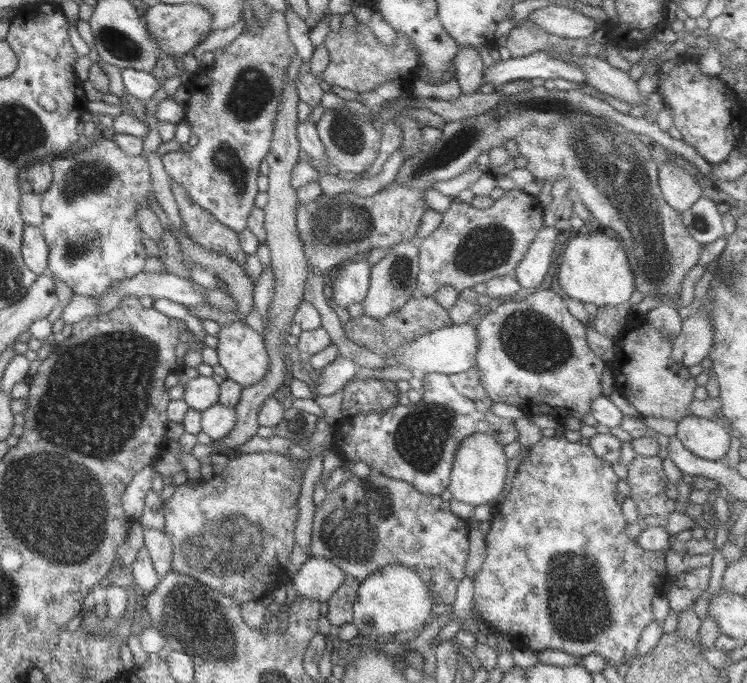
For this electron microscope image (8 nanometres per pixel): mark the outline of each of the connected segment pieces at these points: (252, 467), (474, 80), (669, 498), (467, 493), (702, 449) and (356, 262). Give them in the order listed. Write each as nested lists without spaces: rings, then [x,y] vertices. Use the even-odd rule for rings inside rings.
[[[257,452],[257,454],[240,454],[233,460],[229,460],[227,465],[219,474],[213,474],[210,480],[204,481],[200,480],[195,486],[187,485],[187,483],[182,483],[180,485],[174,486],[174,491],[167,498],[167,501],[162,502],[163,510],[163,534],[169,538],[173,546],[173,554],[171,554],[171,572],[177,572],[177,574],[183,574],[197,580],[197,582],[203,583],[205,586],[211,588],[210,590],[216,591],[217,593],[223,594],[227,598],[231,598],[233,601],[241,605],[245,601],[249,601],[245,597],[248,593],[252,595],[252,600],[259,600],[264,594],[269,594],[272,591],[273,586],[277,587],[277,584],[283,582],[283,578],[287,578],[283,574],[285,565],[289,558],[289,552],[293,548],[294,543],[294,524],[296,521],[296,516],[298,508],[296,507],[296,498],[298,497],[298,492],[300,489],[300,480],[302,475],[302,470],[304,469],[306,463],[300,464],[300,466],[294,466],[291,463],[291,458],[288,459],[286,456],[281,456],[281,454],[276,454],[275,452]]]
[[[471,46],[458,48],[452,63],[455,72],[454,79],[457,80],[460,93],[478,92],[478,88],[483,84],[483,70],[485,68],[481,62],[479,51],[473,50]]]
[[[636,455],[626,466],[629,498],[635,503],[639,515],[665,517],[675,510],[674,496],[661,463],[657,456],[643,458]]]
[[[485,432],[485,434],[471,434],[459,442],[454,453],[447,485],[449,494],[457,502],[471,504],[474,507],[479,504],[491,505],[493,500],[498,500],[505,482],[507,459],[502,445],[494,441],[495,432]]]
[[[687,415],[676,422],[674,436],[702,460],[724,460],[729,449],[729,432],[713,418]]]
[[[359,257],[344,263],[336,272],[330,286],[331,299],[337,306],[347,309],[363,300],[368,288],[369,267],[365,257]]]

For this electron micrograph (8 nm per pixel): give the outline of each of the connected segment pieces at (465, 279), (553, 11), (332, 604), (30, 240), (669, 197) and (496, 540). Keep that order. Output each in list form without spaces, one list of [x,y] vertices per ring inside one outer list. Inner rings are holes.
[[[517,188],[505,191],[503,197],[493,199],[493,203],[484,209],[477,209],[477,206],[466,205],[455,199],[447,210],[441,213],[437,228],[418,242],[418,271],[414,297],[431,297],[433,291],[441,286],[451,287],[459,293],[463,288],[471,288],[489,279],[513,274],[516,264],[523,258],[535,233],[543,227],[542,217],[543,210],[537,197]]]
[[[555,4],[531,11],[527,19],[531,19],[545,33],[566,39],[587,40],[597,29],[594,19]]]
[[[346,577],[337,587],[337,591],[326,601],[327,612],[325,618],[329,620],[332,628],[352,621],[352,605],[356,598],[360,581]]]
[[[25,225],[23,227],[20,252],[25,266],[33,274],[47,273],[48,246],[35,225]]]
[[[671,159],[659,163],[656,170],[661,196],[675,212],[681,214],[701,197],[696,173],[682,169]]]
[[[557,434],[553,437],[541,437],[528,450],[526,460],[517,466],[511,481],[509,493],[505,494],[503,502],[497,502],[495,514],[489,521],[489,530],[484,536],[485,556],[479,571],[472,576],[472,607],[476,609],[481,622],[493,628],[494,632],[502,632],[510,638],[515,649],[531,649],[543,651],[545,649],[565,652],[575,659],[586,654],[599,654],[611,664],[627,663],[627,660],[637,654],[637,639],[641,631],[654,620],[650,610],[653,596],[663,592],[669,576],[665,572],[665,551],[648,551],[637,545],[625,534],[627,523],[621,514],[620,504],[614,498],[615,486],[619,479],[612,472],[611,466],[592,454],[588,445],[569,442],[564,436]]]

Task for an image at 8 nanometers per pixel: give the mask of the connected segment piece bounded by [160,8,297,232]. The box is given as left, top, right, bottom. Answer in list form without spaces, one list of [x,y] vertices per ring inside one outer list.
[[[267,8],[267,11],[269,18],[263,24],[259,24],[259,20],[253,16],[248,29],[242,30],[229,45],[213,52],[212,64],[205,67],[205,76],[209,78],[209,84],[203,90],[205,94],[203,100],[209,104],[203,104],[201,108],[201,99],[198,99],[193,110],[189,101],[187,106],[183,106],[183,121],[189,125],[190,133],[197,138],[197,143],[186,152],[170,151],[160,158],[170,182],[179,184],[197,206],[233,232],[245,228],[245,220],[254,206],[254,196],[258,193],[259,161],[265,158],[265,153],[269,149],[281,87],[285,85],[285,79],[289,79],[287,67],[291,56],[297,54],[295,46],[287,36],[285,16],[277,12],[277,8],[274,10]]]

